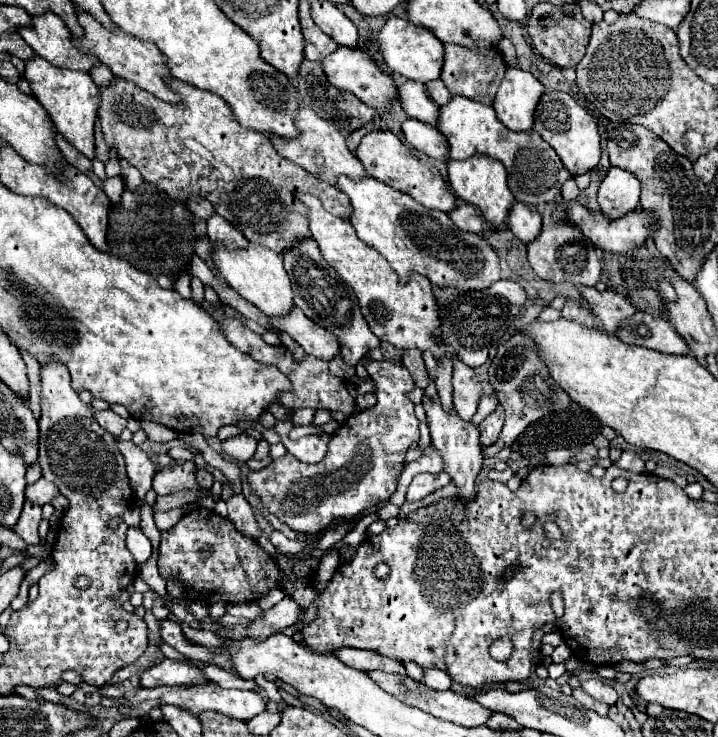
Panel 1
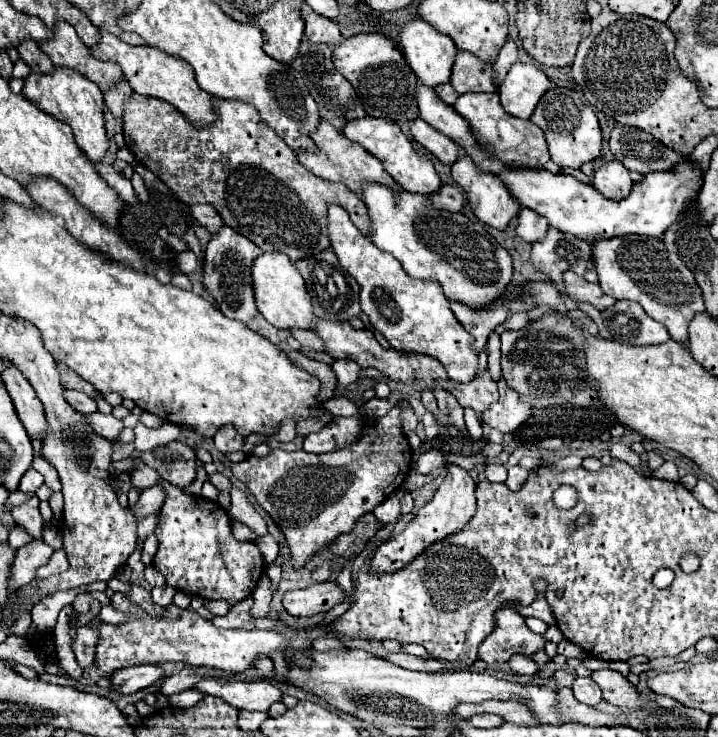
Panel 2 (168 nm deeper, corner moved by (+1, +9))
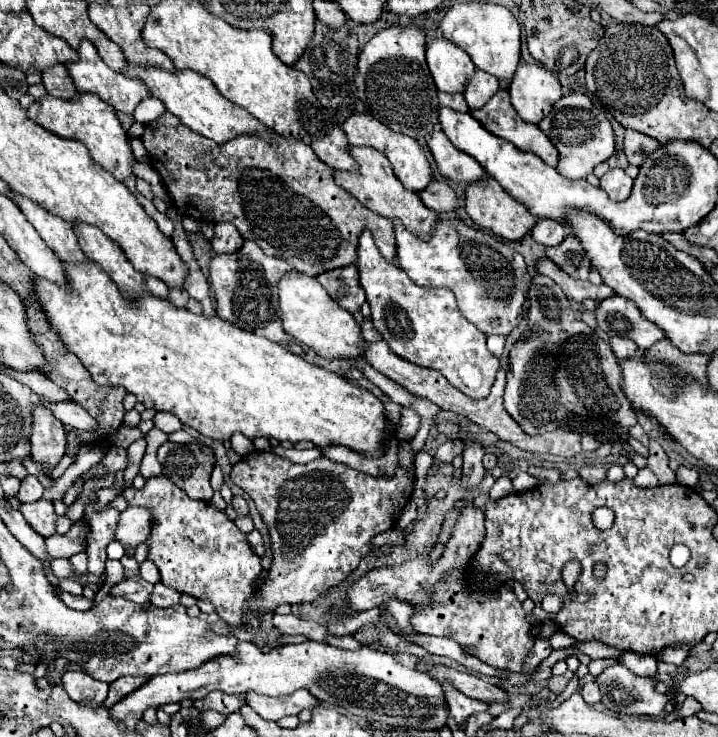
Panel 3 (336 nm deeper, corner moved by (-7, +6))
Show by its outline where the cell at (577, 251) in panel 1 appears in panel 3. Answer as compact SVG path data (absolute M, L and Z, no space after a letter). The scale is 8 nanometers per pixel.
M569 234L555 248L545 248L545 256L551 258L571 278L575 278L575 280L587 280L587 274L591 270L591 262L589 262L589 258L587 258L581 242L575 236Z

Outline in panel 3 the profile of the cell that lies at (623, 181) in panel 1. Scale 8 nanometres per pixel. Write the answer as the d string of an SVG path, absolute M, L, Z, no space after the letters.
M613 168L601 176L601 188L611 200L625 200L631 194L633 180L621 168Z

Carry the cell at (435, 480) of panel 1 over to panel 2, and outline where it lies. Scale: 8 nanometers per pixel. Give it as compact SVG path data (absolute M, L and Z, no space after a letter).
M429 449L429 451L421 453L417 463L415 463L415 469L421 475L429 475L429 473L433 473L439 467L443 467L443 455L441 455L439 449Z

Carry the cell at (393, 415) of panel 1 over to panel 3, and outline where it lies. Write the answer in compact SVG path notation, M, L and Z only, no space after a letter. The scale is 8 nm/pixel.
M253 450L233 464L231 480L253 498L267 524L273 564L263 586L247 598L243 622L239 626L223 620L213 622L215 634L233 634L239 628L249 628L251 620L261 620L265 612L273 614L281 604L315 602L327 596L373 550L371 540L397 524L399 514L411 500L415 476L411 470L397 466L393 478L373 478L329 458L295 464L273 452Z

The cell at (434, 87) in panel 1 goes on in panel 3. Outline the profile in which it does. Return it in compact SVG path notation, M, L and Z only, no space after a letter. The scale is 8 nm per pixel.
M439 92L439 104L447 106L451 110L457 110L457 112L469 112L469 106L467 106L463 94L445 94L445 92Z

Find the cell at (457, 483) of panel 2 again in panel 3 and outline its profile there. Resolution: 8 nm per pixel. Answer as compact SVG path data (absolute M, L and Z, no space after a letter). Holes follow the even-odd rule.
M475 506L461 508L461 516L455 524L445 554L435 566L429 564L427 556L421 556L409 560L403 566L373 570L349 588L347 608L361 612L383 606L387 598L411 602L411 606L419 606L419 612L415 612L415 616L411 618L411 628L415 632L453 638L467 654L477 656L481 662L501 670L521 672L523 660L533 648L533 638L529 636L531 626L525 620L525 610L521 602L507 584L503 584L495 592L481 592L473 590L467 582L467 574L463 574L463 570L471 566L471 558L477 554L483 538L483 512ZM423 606L437 606L437 612L423 612Z

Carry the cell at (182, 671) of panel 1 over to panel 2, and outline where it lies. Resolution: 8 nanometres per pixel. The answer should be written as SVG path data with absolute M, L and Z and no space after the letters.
M135 665L135 667L123 667L123 669L115 671L111 681L113 681L113 687L119 693L129 695L129 693L135 693L139 689L145 689L145 687L153 685L161 677L163 677L163 667Z

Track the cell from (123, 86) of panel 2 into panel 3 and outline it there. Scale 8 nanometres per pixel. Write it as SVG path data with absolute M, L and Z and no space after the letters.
M147 98L147 100L143 100L139 106L137 106L137 110L135 110L135 120L137 122L141 122L141 124L147 124L147 122L153 122L153 120L157 120L159 116L163 116L167 112L167 108L165 108L165 104L161 102L161 100L157 100L157 98Z

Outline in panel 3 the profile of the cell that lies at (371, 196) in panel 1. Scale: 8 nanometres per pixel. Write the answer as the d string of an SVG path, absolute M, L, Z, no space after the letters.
M393 220L397 236L397 262L407 276L425 288L447 288L457 296L461 314L483 334L507 336L523 320L531 284L525 260L511 246L481 228L469 228L461 220L439 220L431 240L415 238L399 220Z

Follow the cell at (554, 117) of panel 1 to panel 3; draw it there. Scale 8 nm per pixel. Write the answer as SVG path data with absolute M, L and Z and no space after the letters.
M571 92L555 102L553 110L539 122L539 128L547 134L547 138L559 150L557 172L567 174L571 180L585 178L593 172L593 168L605 162L615 152L615 134L607 114L591 102L591 98L583 92Z

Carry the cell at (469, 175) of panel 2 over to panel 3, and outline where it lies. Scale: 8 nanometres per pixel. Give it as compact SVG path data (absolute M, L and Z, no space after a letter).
M489 178L489 182L485 186L483 184L471 184L471 186L467 186L467 198L465 198L465 202L467 202L467 214L469 214L469 218L477 226L481 226L485 230L491 230L495 236L499 236L503 240L511 240L511 242L521 240L535 226L535 222L539 222L537 216L533 216L521 202L517 202L515 198L511 198L499 186L499 182L491 180L491 178Z

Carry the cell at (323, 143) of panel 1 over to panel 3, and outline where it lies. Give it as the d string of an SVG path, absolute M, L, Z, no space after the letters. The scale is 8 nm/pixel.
M351 146L351 156L357 160L359 170L357 172L337 172L335 174L335 182L347 190L353 198L357 198L365 208L373 210L379 216L387 216L389 220L401 220L403 226L413 232L415 236L427 240L433 234L435 224L439 222L439 214L429 210L427 206L423 206L421 198L413 192L407 190L393 174L393 168L387 160L387 156L383 156L379 150L375 148L353 148Z

